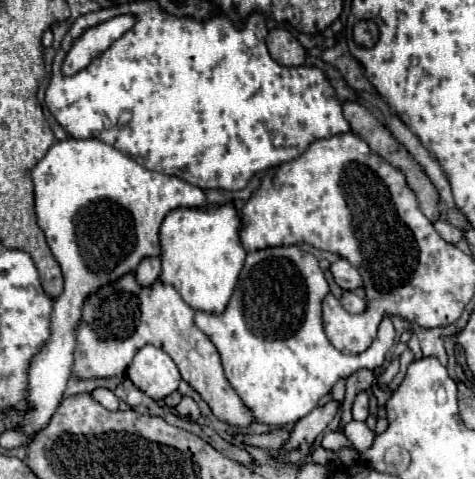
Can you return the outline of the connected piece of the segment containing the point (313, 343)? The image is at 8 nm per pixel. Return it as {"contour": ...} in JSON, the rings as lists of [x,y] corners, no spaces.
{"contour":[[[266,247],[248,253],[244,269],[240,273],[238,285],[220,315],[206,311],[196,311],[196,325],[202,333],[210,337],[220,353],[224,375],[242,399],[242,403],[252,411],[254,421],[286,427],[316,409],[318,401],[332,391],[338,379],[348,379],[358,369],[380,369],[386,361],[386,353],[394,343],[394,325],[386,317],[380,323],[378,337],[360,355],[342,355],[328,343],[322,329],[322,299],[328,295],[328,283],[318,267],[318,259],[312,253],[292,247]]]}

